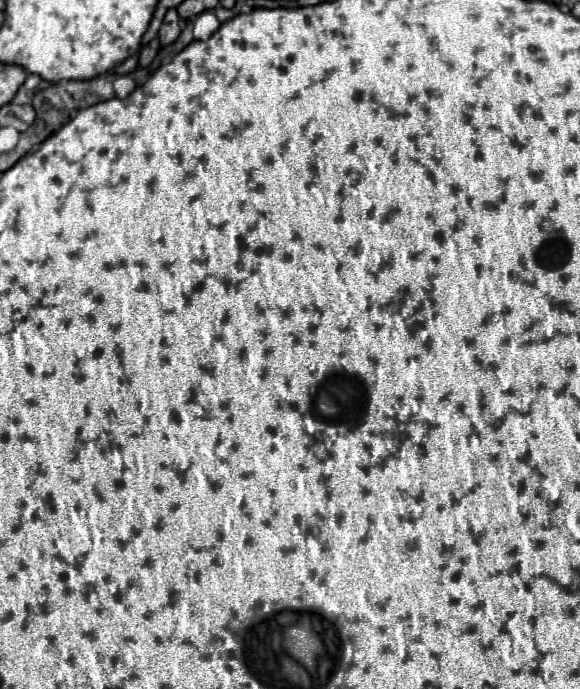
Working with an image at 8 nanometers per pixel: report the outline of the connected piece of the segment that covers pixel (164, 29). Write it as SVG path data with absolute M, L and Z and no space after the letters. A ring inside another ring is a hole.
M172 9L172 11L168 11L168 15L162 21L158 37L160 37L160 43L166 47L166 45L174 43L178 39L178 35L180 35L180 17L178 17L176 9Z

